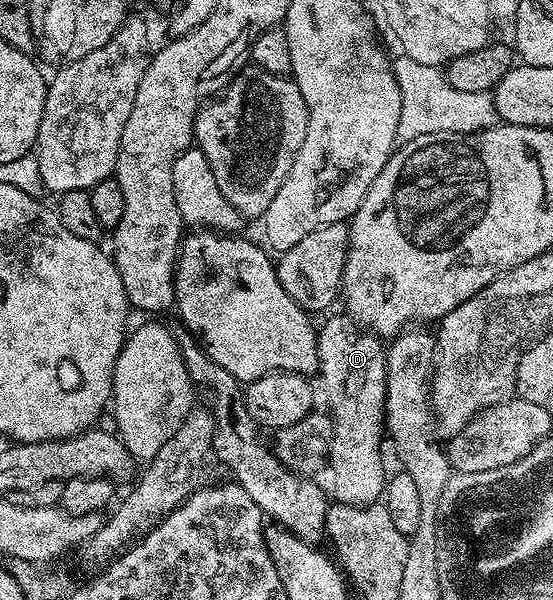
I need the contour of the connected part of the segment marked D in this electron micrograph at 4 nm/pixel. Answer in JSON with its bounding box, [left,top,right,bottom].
[318,313,388,507]

